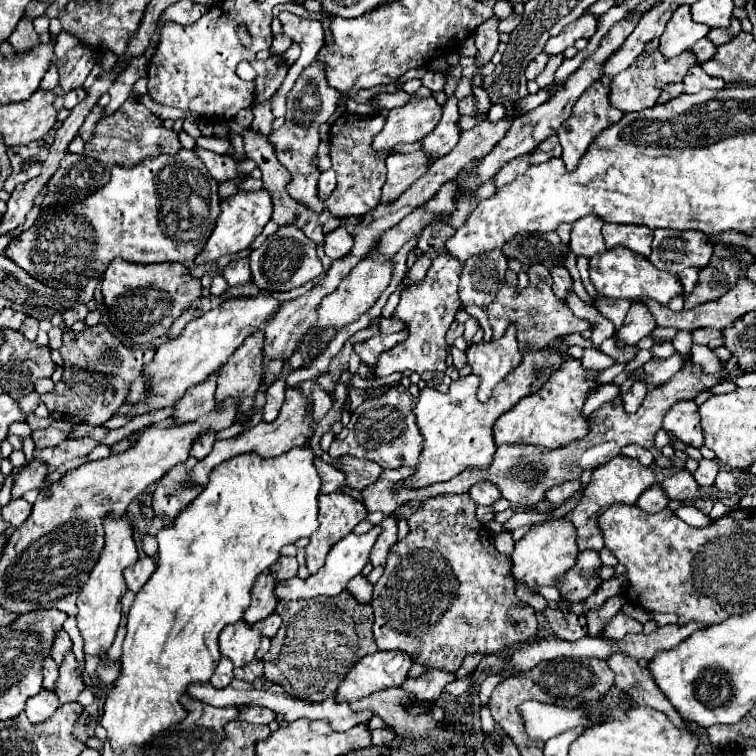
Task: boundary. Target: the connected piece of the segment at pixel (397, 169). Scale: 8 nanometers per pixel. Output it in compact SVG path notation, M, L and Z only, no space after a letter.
M421 150L409 156L389 154L385 162L387 162L387 180L383 184L381 202L397 200L431 166L427 160L427 154L423 154Z

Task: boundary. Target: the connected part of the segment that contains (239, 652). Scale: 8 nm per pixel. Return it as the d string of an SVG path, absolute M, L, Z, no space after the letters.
M245 620L229 624L219 634L219 650L233 662L233 666L247 666L255 658L259 642L261 632L249 626Z

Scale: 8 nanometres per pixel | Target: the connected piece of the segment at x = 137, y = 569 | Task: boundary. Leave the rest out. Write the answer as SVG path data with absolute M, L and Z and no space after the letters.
M149 556L139 558L133 566L129 566L129 568L125 570L125 580L127 580L129 590L139 592L141 586L147 582L147 578L149 578L153 572L155 572L155 560L149 558Z

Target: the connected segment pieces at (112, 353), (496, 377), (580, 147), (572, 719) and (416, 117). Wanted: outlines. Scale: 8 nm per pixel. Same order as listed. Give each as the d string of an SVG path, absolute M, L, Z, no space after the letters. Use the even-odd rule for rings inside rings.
M105 324L85 328L83 332L63 332L63 346L59 352L65 362L63 372L73 372L73 376L55 384L53 392L41 396L41 402L49 408L53 420L77 420L91 426L103 426L117 412L117 408L123 406L133 380L141 374L143 352L127 348L109 332ZM103 372L115 374L107 376Z
M511 324L501 338L489 342L481 340L479 344L469 346L467 362L473 368L473 374L481 376L481 386L477 392L479 400L489 400L495 384L499 384L521 362L515 334L517 328Z
M595 82L591 84L591 88L587 88L587 92L583 92L583 96L575 102L575 108L571 112L571 116L565 120L565 124L559 128L557 132L557 138L563 146L563 162L567 166L567 170L575 170L581 156L585 154L585 150L589 148L589 144L595 140L595 136L605 130L607 126L615 124L617 120L621 120L623 112L617 110L617 108L611 108L611 102L609 102L609 86L605 86L603 82Z
M529 700L519 706L519 712L525 716L525 730L531 738L549 740L569 728L581 726L587 722L587 706L575 710L549 706L537 700Z
M415 98L405 106L389 110L385 128L373 138L373 150L389 150L399 142L411 144L427 136L441 120L441 106L435 98Z

